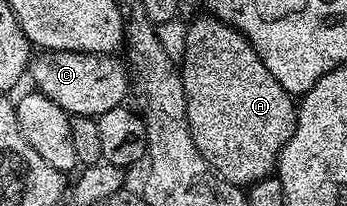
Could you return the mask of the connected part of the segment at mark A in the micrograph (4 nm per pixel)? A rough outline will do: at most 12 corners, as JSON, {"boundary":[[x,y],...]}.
{"boundary":[[185,30],[185,119],[209,168],[248,188],[297,123],[240,30]]}

